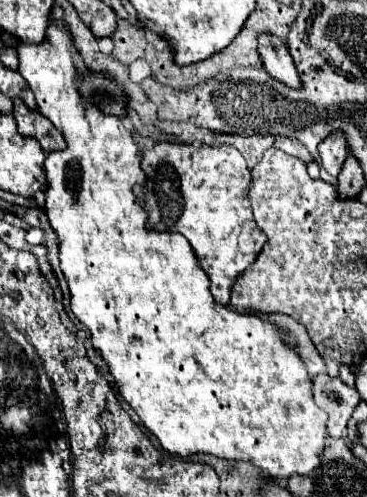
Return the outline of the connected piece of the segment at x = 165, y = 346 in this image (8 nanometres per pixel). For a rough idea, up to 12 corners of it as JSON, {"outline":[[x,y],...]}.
{"outline":[[70,29],[18,41],[66,139],[46,217],[70,309],[174,455],[290,479],[326,411],[288,333],[150,233],[140,147]]}

